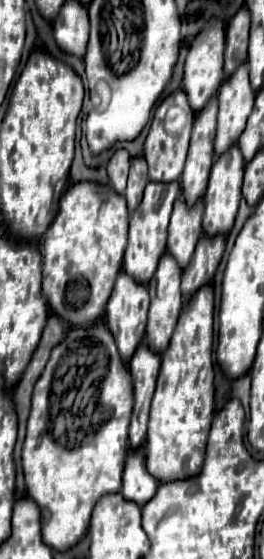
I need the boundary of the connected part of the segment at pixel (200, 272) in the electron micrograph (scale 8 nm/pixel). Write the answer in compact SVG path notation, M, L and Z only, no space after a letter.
M202 234L200 242L196 244L196 254L192 256L192 266L188 266L188 270L182 272L182 294L186 298L192 296L200 286L212 282L224 246L226 246L226 238L222 234L216 236Z

